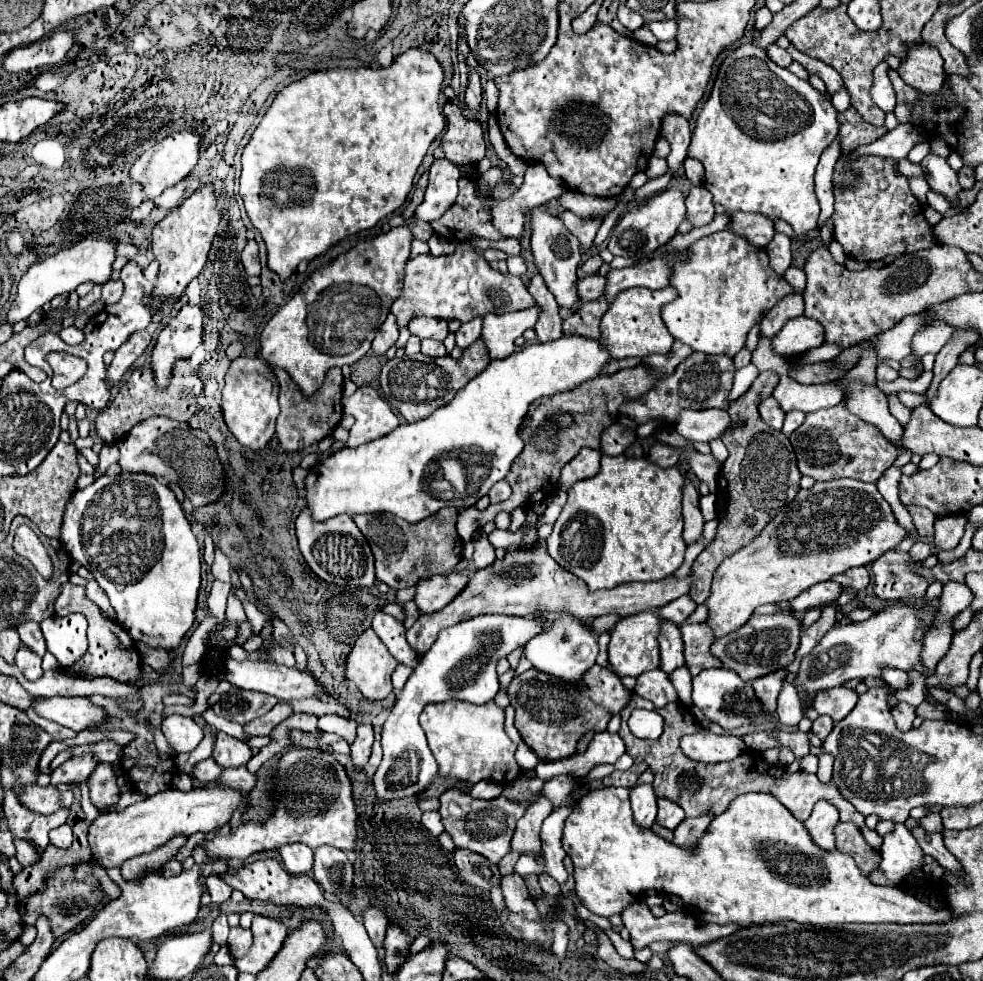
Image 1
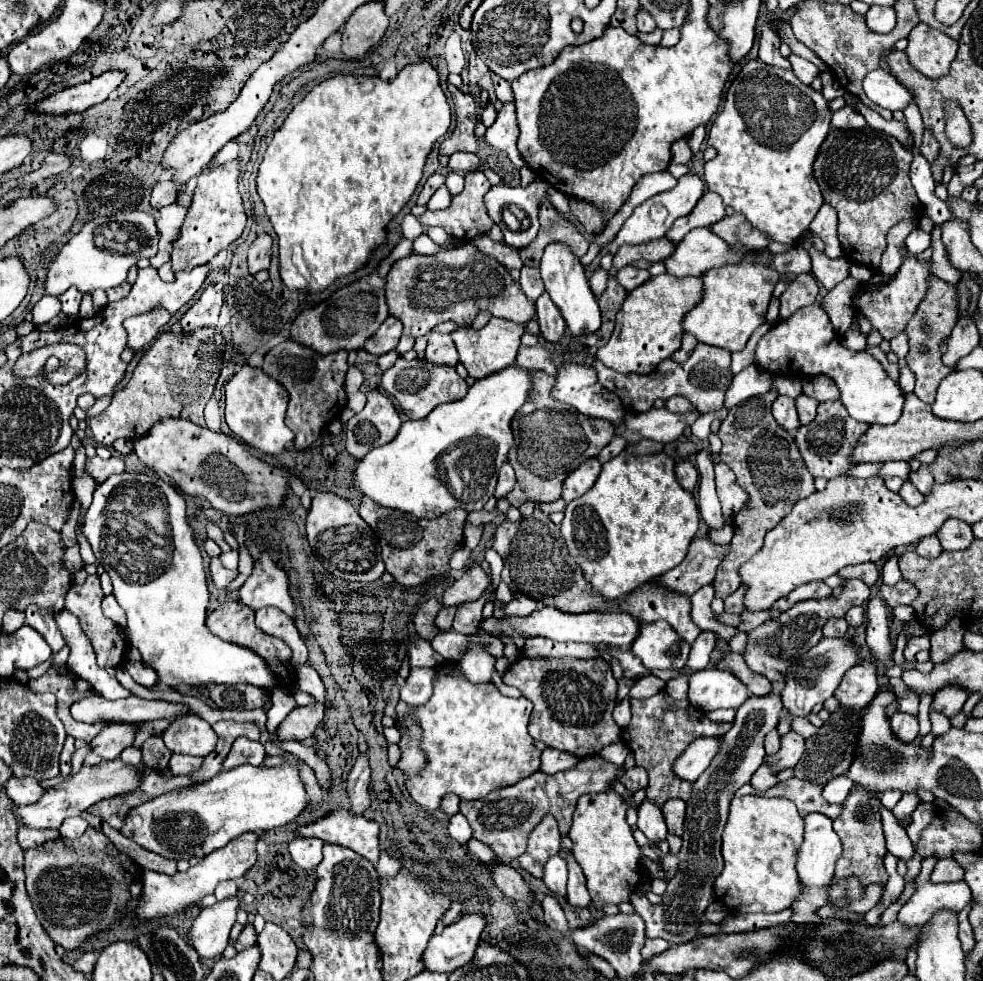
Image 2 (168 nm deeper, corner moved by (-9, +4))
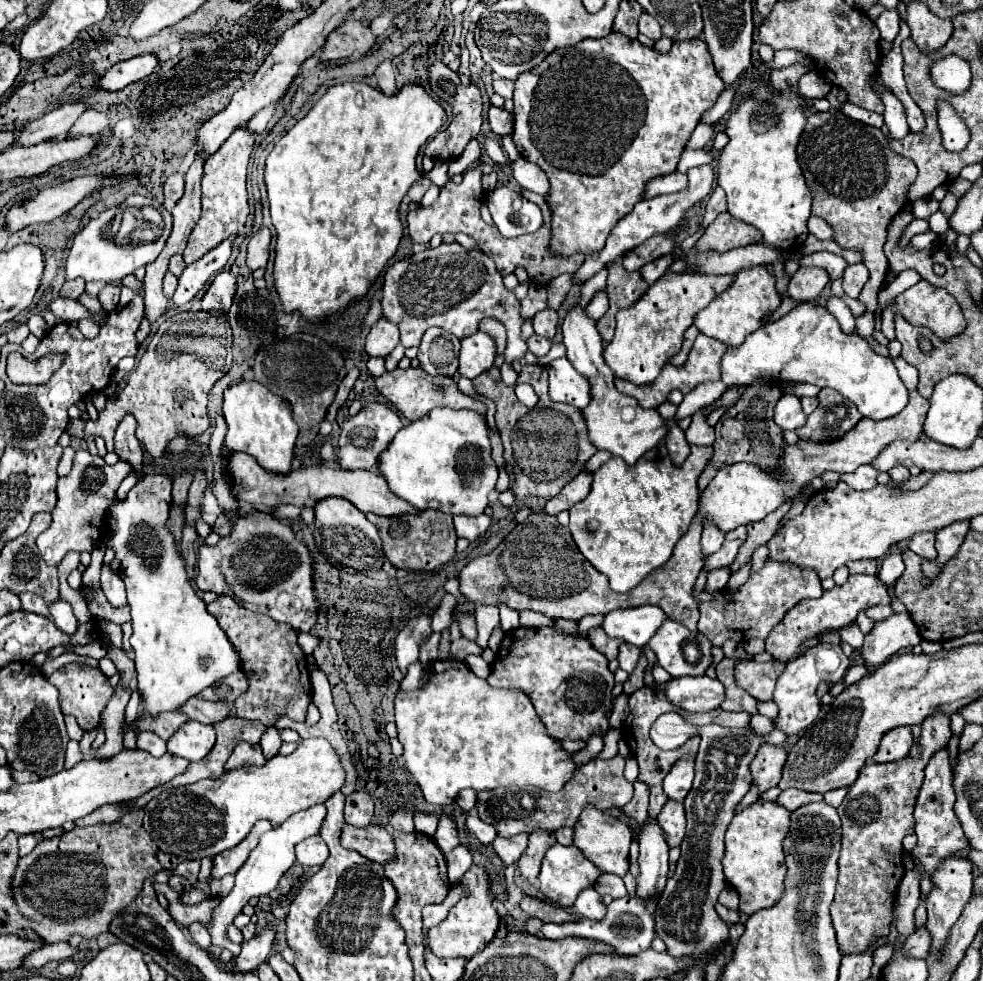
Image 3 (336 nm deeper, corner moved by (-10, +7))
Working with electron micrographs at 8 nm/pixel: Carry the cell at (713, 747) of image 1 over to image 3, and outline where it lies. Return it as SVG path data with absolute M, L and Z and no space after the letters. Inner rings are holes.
M685 758L685 760L679 760L671 772L665 776L665 782L663 782L663 790L667 794L669 800L677 800L677 802L683 802L689 788L691 788L691 782L693 782L693 768L695 768L695 760L693 758Z

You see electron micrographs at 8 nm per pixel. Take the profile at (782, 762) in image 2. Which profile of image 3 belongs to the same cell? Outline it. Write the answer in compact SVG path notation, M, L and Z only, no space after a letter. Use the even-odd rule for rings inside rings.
M763 744L749 764L749 772L753 776L753 784L759 786L759 794L767 792L769 788L777 786L781 780L781 768L787 760L787 752L783 748L775 748Z

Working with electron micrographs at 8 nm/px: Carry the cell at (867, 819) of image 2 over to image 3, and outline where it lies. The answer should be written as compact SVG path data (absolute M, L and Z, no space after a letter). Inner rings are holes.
M945 714L927 718L923 722L923 732L919 738L921 756L863 766L859 778L853 786L849 786L845 800L839 806L839 818L843 820L843 838L839 856L839 882L835 900L831 904L831 918L841 954L861 954L873 942L889 934L889 926L893 922L895 892L899 886L899 878L903 878L905 874L901 840L907 834L913 834L913 808L923 784L925 764L931 760L937 748L947 746L949 738L951 728Z

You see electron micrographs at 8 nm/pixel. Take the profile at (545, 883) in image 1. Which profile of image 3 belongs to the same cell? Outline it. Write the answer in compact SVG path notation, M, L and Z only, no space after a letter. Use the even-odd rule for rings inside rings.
M553 844L545 858L543 858L543 866L541 866L541 872L539 872L539 890L541 894L557 904L557 906L573 906L573 902L577 900L577 896L585 890L585 888L591 888L597 878L601 876L601 870L589 862L581 850L577 846L561 846L561 844Z

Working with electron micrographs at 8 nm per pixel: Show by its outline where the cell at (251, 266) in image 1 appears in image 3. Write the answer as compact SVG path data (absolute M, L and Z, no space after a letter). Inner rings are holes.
M261 228L251 240L249 240L249 248L247 248L247 266L251 270L257 268L265 268L267 260L269 260L269 248L271 246L271 232L267 228Z

